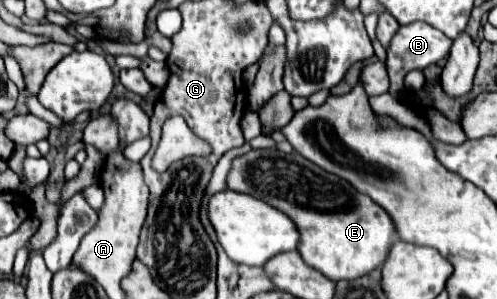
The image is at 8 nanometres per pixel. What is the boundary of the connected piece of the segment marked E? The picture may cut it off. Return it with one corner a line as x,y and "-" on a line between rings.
251,150
235,160
227,184
235,192
251,194
287,212
299,228
301,244
297,250
303,260
335,282
355,280
381,268
397,240
395,224
379,204
297,152

